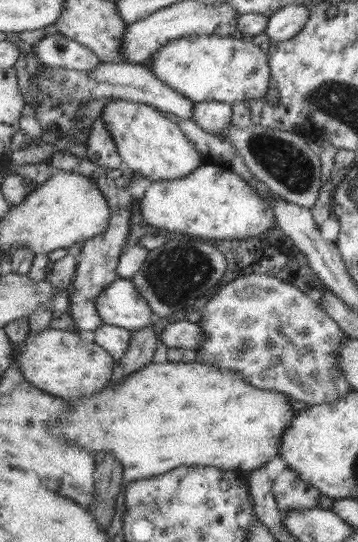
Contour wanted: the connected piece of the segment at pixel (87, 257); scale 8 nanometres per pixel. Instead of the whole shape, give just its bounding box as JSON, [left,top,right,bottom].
[48,152,138,330]

